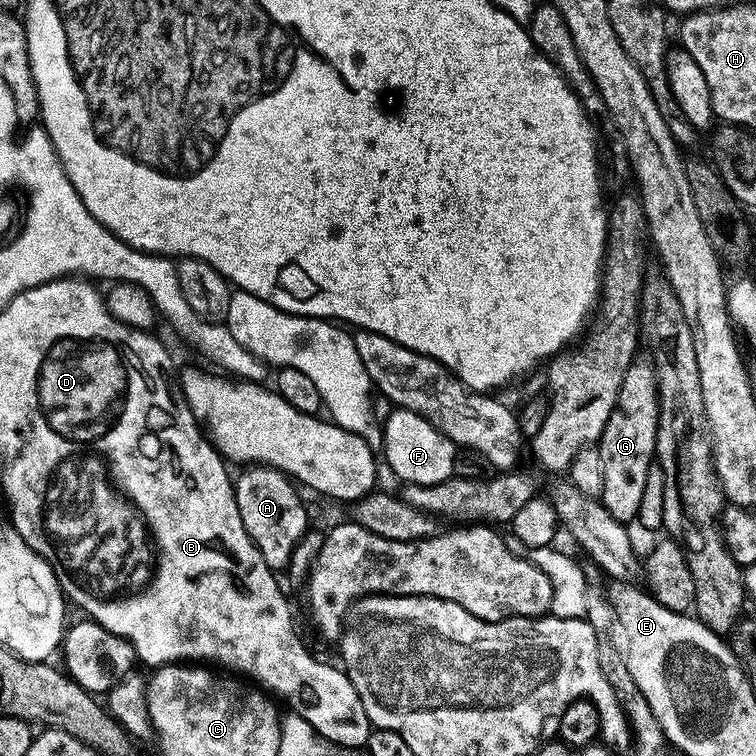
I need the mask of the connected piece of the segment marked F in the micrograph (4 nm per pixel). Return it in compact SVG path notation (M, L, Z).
M396 408L383 423L383 457L400 479L401 483L414 485L437 485L438 482L452 478L455 473L457 445L448 436L443 435L424 416L408 409Z

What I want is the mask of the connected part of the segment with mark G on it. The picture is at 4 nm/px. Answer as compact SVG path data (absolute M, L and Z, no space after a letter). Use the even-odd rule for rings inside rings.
M634 362L623 376L614 410L607 419L603 433L597 441L603 463L604 484L599 494L603 507L613 518L625 524L636 519L642 504L646 475L656 453L659 396L655 369L649 364Z

